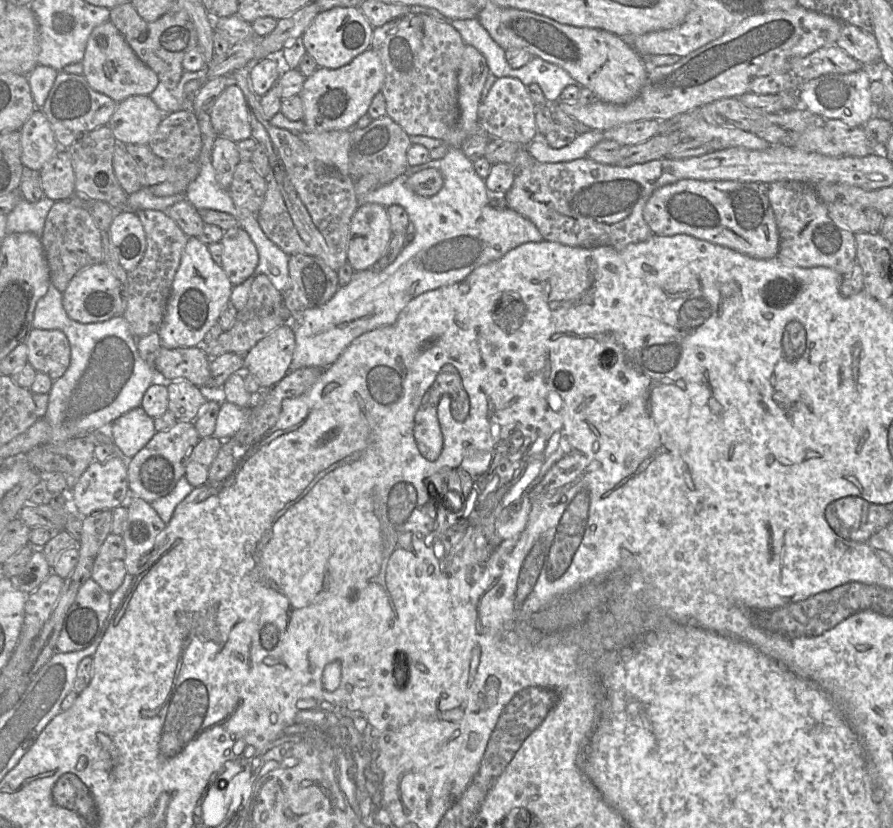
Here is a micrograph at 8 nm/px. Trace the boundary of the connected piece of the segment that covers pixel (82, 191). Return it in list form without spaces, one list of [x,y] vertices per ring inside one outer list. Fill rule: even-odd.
[[[106,125],[86,132],[66,148],[75,172],[76,197],[103,201],[116,210],[126,209],[128,194],[120,185],[113,168],[113,155],[117,143],[113,131]]]

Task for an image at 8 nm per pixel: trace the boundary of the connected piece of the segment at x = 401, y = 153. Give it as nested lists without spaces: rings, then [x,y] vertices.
[[[387,115],[373,120],[366,128],[352,128],[350,176],[359,179],[366,174],[373,174],[379,179],[380,185],[390,183],[407,172],[407,152],[411,145],[410,136]]]

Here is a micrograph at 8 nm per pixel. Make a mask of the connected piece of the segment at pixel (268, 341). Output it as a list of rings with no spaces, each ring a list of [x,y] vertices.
[[[283,324],[243,356],[244,367],[257,379],[261,389],[271,389],[290,371],[294,350],[293,326]]]

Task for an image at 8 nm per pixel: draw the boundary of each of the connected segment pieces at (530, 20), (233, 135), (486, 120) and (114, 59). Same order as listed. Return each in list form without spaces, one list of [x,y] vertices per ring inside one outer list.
[[[486,4],[477,16],[494,41],[503,49],[523,48],[533,56],[541,57],[567,71],[577,82],[593,91],[601,101],[623,105],[636,98],[647,79],[650,65],[631,45],[621,37],[598,28],[577,27],[559,23],[547,16],[516,8]]]
[[[236,84],[226,87],[215,99],[209,115],[218,136],[234,142],[252,137],[248,106]]]
[[[515,77],[496,79],[485,100],[479,104],[478,118],[480,128],[491,138],[529,145],[538,136],[534,103],[527,86]]]
[[[104,22],[91,32],[82,60],[83,75],[95,91],[119,103],[130,96],[149,96],[159,83],[157,74],[146,66],[125,41],[115,25]]]

